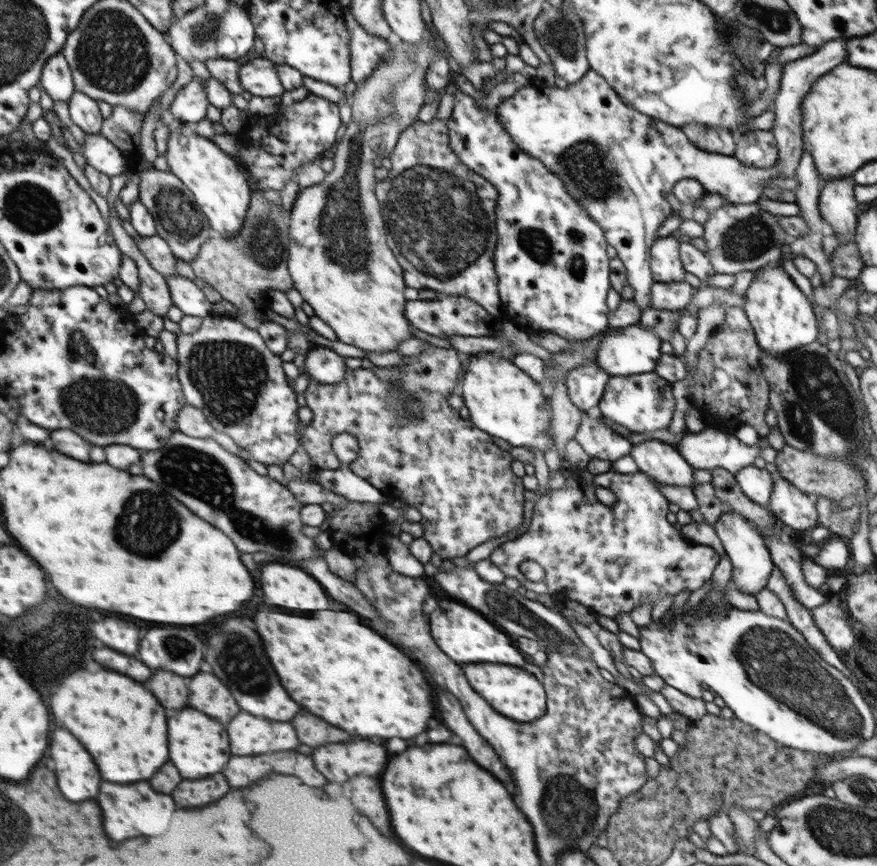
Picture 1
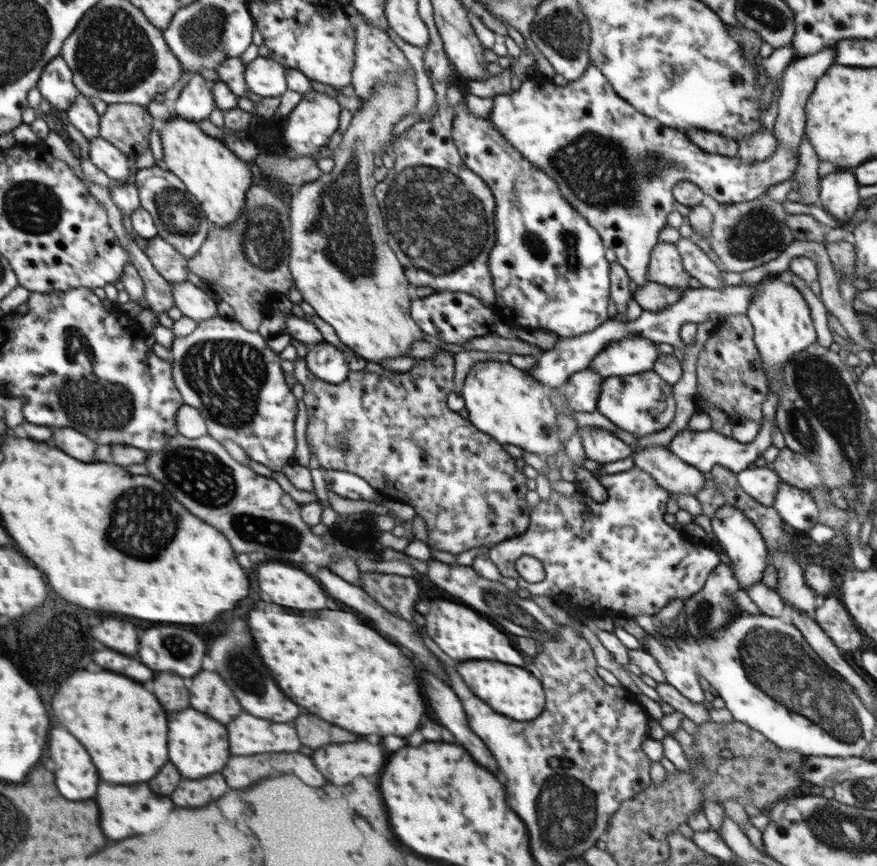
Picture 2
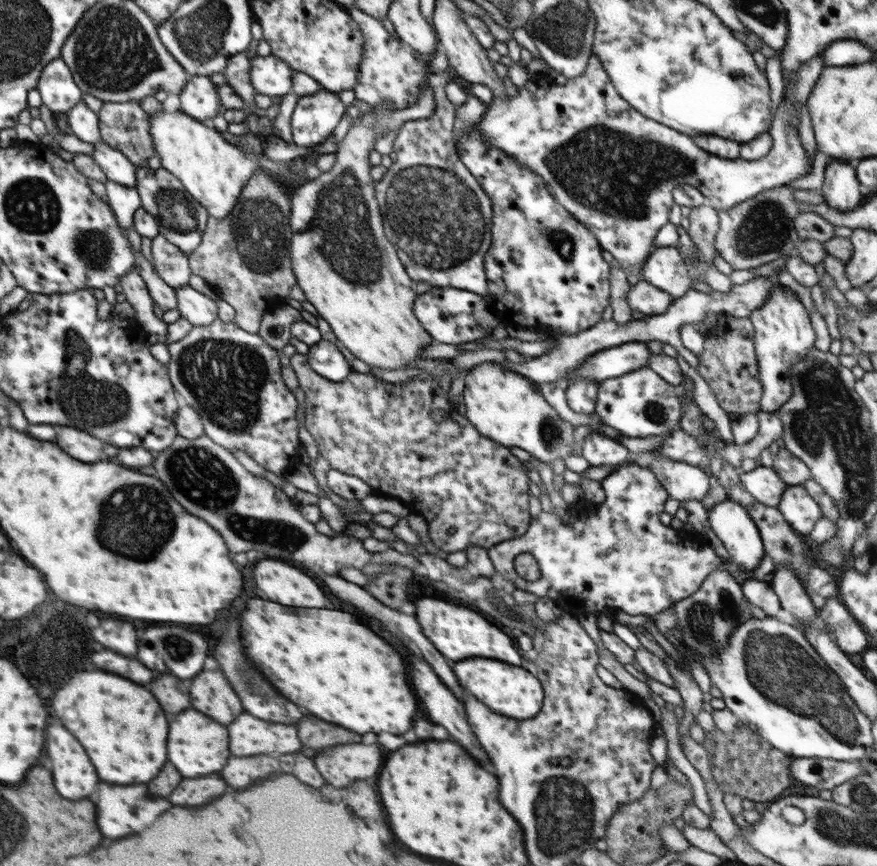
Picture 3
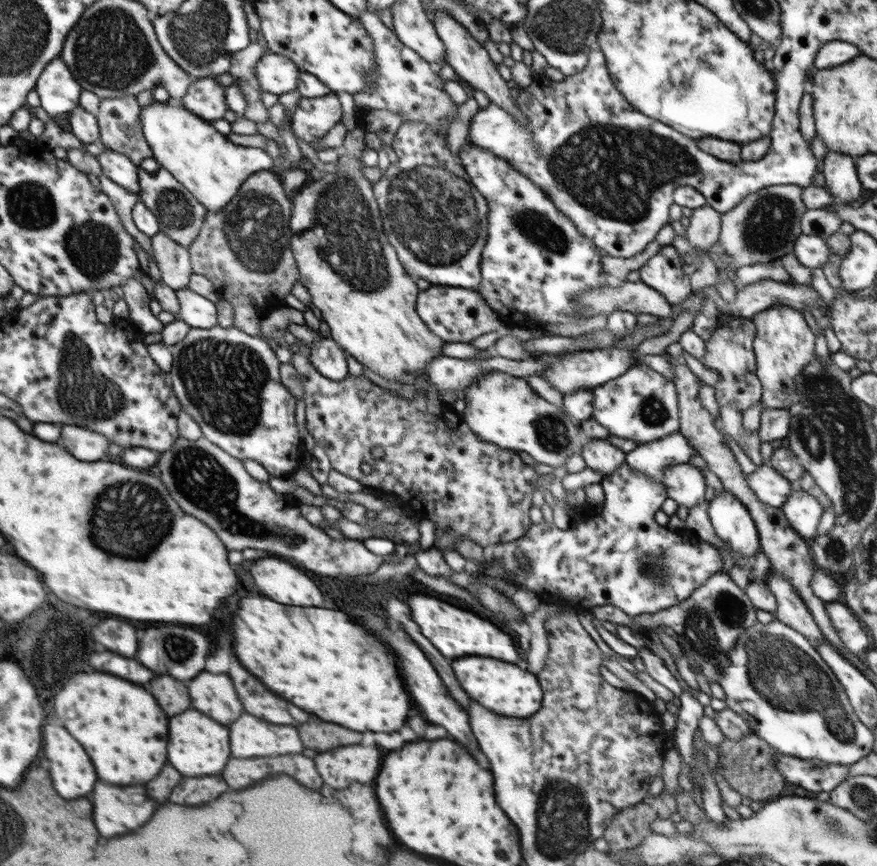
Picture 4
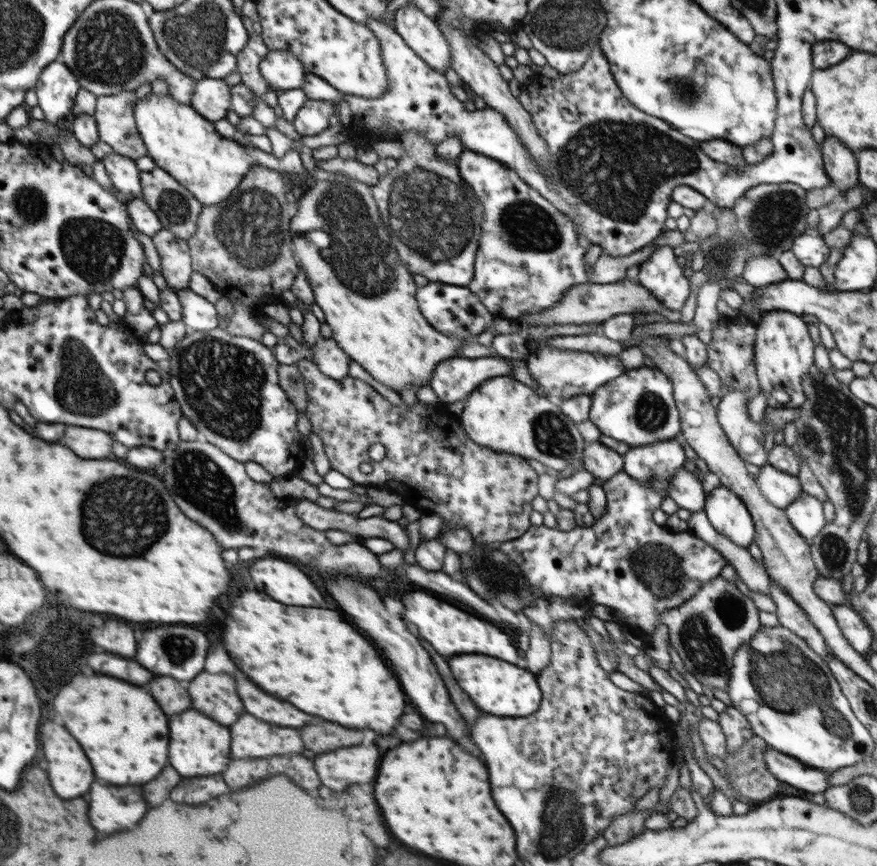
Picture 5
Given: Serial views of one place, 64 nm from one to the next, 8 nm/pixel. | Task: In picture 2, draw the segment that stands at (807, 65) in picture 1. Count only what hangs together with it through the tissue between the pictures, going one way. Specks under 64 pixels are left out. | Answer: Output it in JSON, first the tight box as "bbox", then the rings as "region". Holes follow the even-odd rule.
{"bbox":[770,45,837,150],"region":[[[832,45],[820,50],[816,54],[794,59],[783,70],[780,83],[780,94],[777,100],[777,117],[774,128],[770,132],[782,145],[799,150],[802,136],[805,132],[805,104],[816,86],[817,80],[835,63],[837,46]]]}

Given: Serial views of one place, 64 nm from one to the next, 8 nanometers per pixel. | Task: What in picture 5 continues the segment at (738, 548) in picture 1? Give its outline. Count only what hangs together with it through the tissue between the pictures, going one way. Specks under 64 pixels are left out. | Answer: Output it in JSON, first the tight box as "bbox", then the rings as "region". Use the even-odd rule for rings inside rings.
{"bbox":[703,486,756,549],"region":[[[720,486],[708,492],[703,509],[711,525],[734,544],[746,549],[755,542],[756,531],[751,514],[731,490]]]}

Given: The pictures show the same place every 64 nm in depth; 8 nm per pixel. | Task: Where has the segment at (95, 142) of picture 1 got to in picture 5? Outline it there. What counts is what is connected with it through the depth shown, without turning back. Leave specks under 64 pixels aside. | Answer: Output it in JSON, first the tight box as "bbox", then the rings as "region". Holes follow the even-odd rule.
{"bbox":[102,153,143,200],"region":[[[111,153],[102,160],[104,170],[109,174],[112,184],[125,200],[140,198],[143,192],[142,174],[136,167],[135,159],[118,153]]]}

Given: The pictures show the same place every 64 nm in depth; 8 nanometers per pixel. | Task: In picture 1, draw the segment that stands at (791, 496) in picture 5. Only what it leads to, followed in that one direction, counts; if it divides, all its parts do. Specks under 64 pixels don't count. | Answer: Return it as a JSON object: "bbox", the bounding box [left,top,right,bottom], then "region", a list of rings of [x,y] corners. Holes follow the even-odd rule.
{"bbox":[734,465,778,506],"region":[[[750,465],[734,476],[742,492],[750,500],[763,506],[768,506],[776,475],[778,474],[770,474],[768,470],[760,470],[760,468]]]}

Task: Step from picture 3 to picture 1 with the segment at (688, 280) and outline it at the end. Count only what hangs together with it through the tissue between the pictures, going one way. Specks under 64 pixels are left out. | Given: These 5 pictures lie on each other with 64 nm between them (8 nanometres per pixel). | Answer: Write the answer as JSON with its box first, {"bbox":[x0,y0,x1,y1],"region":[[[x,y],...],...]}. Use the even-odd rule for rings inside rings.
{"bbox":[650,236,684,282],"region":[[[672,236],[656,239],[651,248],[650,268],[655,282],[684,281],[684,267],[678,253],[679,241]]]}

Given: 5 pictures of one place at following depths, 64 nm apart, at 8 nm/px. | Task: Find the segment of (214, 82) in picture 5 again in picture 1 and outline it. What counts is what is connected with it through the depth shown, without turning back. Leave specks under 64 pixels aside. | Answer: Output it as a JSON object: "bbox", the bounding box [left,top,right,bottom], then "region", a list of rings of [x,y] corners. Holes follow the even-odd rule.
{"bbox":[169,76,210,124],"region":[[[195,76],[191,82],[178,90],[169,109],[178,122],[196,124],[206,117],[208,106],[210,99],[204,90],[203,81]]]}

